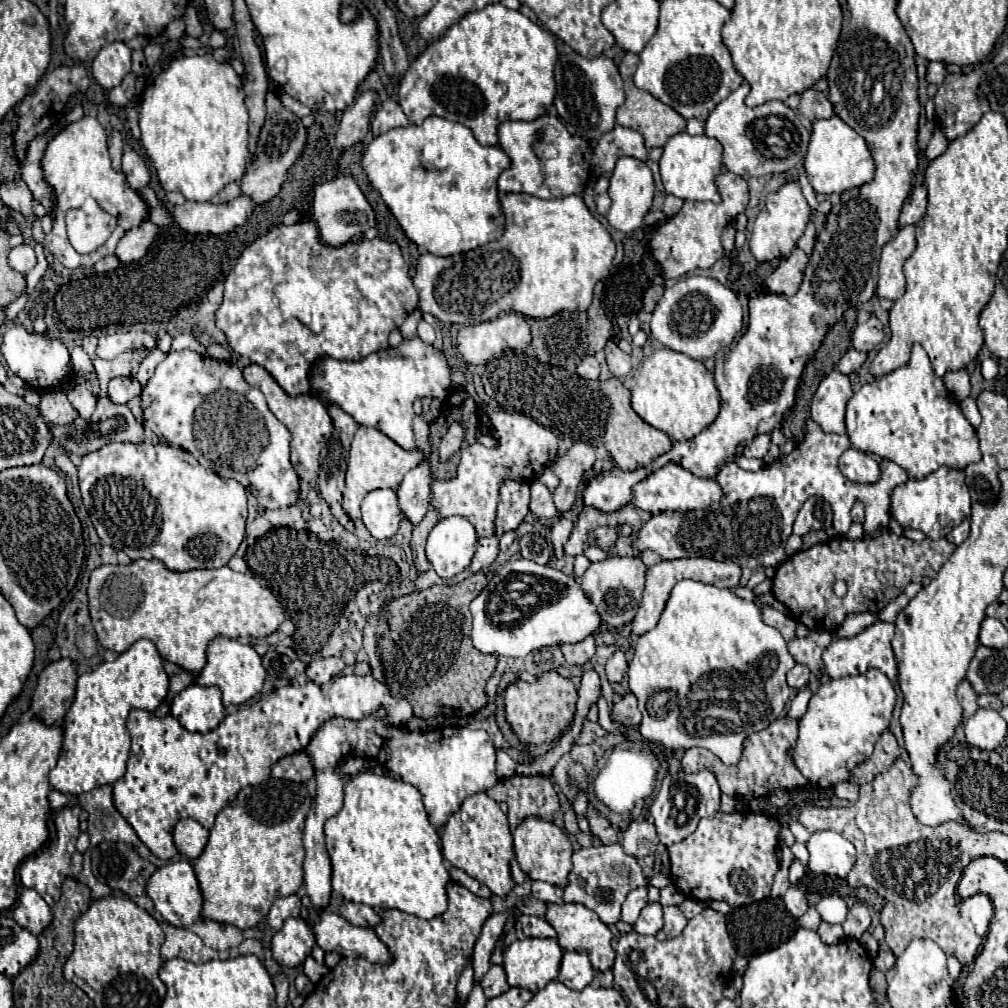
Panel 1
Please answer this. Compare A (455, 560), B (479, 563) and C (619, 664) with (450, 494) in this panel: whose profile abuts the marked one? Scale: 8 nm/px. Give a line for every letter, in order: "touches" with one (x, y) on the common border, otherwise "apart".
A: touches (464, 518)
B: touches (486, 536)
C: apart

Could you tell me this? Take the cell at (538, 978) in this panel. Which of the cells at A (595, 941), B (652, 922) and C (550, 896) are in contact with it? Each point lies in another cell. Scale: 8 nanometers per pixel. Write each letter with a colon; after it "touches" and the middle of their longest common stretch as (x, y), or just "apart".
A: touches (559, 944)
B: apart
C: apart

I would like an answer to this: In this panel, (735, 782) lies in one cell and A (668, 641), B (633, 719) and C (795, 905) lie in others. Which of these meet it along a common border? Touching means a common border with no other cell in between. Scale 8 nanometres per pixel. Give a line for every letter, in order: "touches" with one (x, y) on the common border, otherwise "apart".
A: touches (741, 746)
B: apart
C: apart

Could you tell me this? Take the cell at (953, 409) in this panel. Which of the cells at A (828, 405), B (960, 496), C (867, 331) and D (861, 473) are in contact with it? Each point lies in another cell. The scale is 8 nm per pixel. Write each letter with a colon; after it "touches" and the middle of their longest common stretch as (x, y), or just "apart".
A: touches (845, 412)
B: touches (935, 470)
C: apart
D: touches (858, 449)

